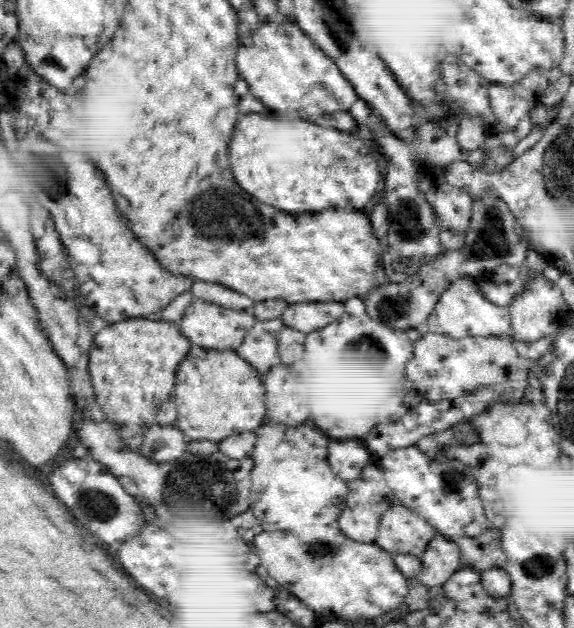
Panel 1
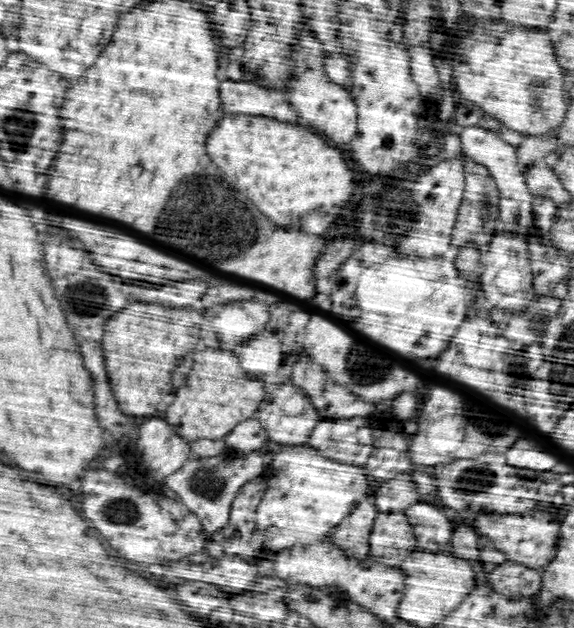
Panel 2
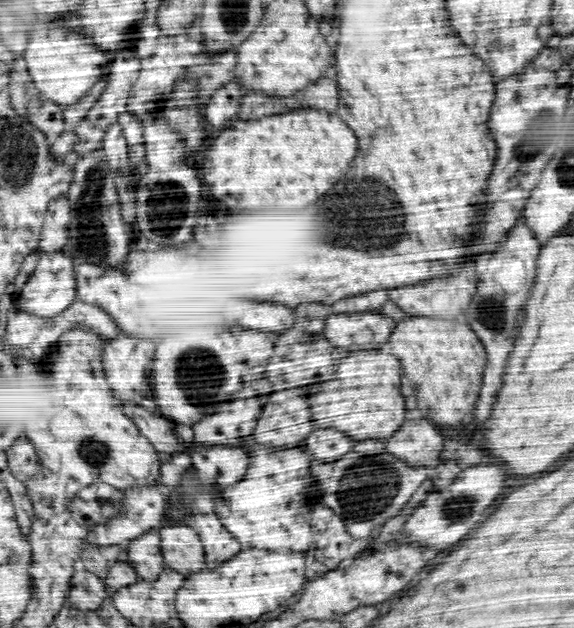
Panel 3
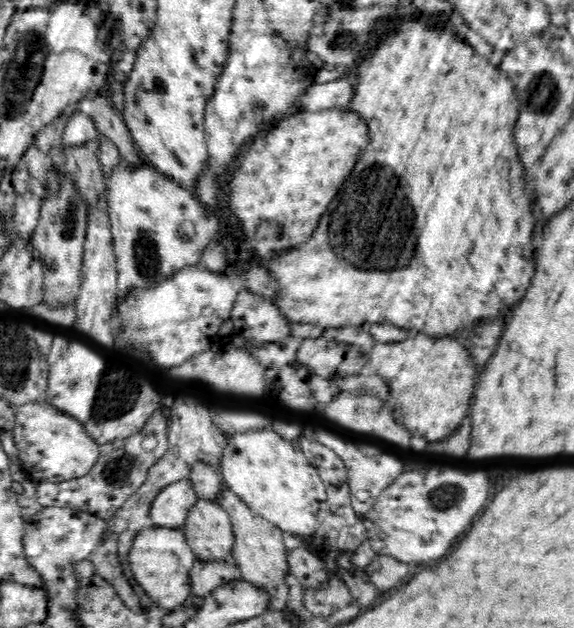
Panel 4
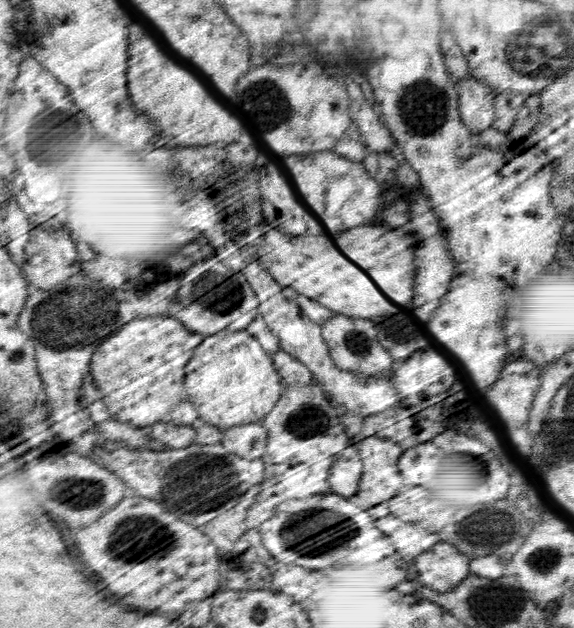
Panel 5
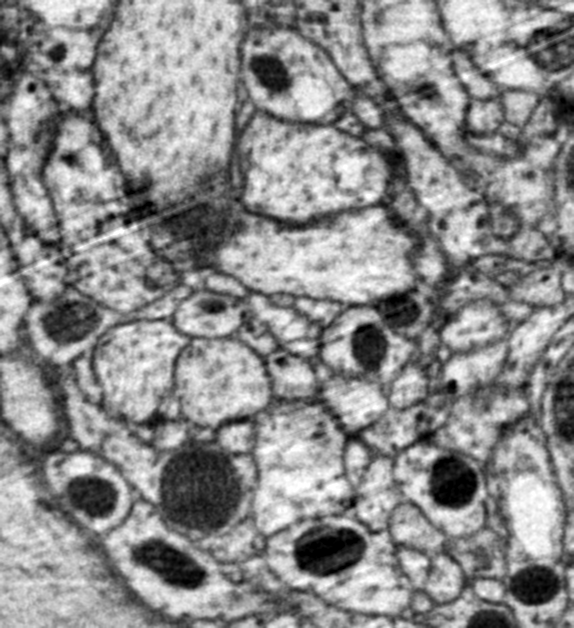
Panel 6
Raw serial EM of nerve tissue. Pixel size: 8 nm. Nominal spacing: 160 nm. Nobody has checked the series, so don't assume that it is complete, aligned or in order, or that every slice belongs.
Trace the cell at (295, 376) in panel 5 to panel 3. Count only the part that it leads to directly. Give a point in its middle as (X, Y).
(284, 420)

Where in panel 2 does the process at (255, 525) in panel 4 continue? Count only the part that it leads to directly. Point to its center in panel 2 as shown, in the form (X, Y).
(355, 532)

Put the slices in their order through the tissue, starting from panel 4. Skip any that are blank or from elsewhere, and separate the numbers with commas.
4, 2, 3, 1, 6, 5

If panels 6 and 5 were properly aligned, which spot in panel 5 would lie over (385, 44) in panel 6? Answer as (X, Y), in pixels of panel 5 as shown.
(386, 53)

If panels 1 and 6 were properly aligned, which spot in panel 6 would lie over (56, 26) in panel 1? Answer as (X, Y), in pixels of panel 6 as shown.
(55, 15)

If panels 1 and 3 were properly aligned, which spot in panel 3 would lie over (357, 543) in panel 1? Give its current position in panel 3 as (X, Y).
(217, 556)

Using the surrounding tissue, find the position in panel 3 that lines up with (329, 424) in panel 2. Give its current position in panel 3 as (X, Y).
(241, 448)

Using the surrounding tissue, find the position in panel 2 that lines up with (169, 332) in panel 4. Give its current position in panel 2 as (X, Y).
(384, 323)

